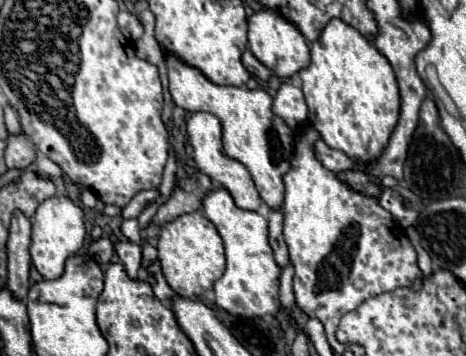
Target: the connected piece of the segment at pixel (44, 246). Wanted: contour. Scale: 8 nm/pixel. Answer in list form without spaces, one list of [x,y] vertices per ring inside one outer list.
[[[55,195],[45,199],[33,217],[33,233],[31,233],[31,259],[37,271],[45,279],[57,279],[63,275],[63,267],[67,257],[75,255],[85,243],[85,223],[83,211],[65,195]]]

